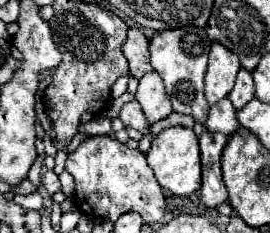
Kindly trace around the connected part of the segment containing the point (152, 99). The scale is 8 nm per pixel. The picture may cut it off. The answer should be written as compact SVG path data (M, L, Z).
M156 71L146 73L146 77L142 77L138 91L136 91L136 101L140 103L148 125L154 125L156 121L166 119L172 113L168 93L166 93L164 83Z

